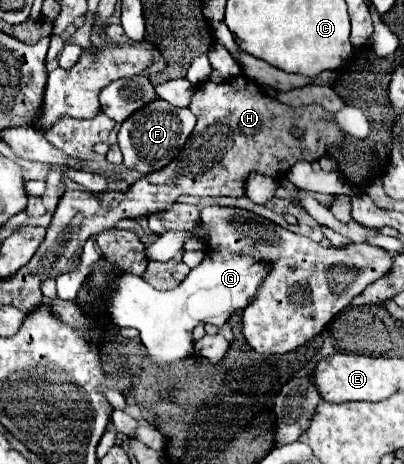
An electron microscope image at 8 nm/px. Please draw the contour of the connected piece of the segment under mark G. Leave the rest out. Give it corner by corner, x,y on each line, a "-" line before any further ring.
206,250
204,260
172,290
154,290
148,282
134,274
122,274
104,294
106,310
114,324
132,326
140,332
148,354
162,366
182,360
194,352
192,330
199,324
217,327
226,324
230,316
244,310
256,296
264,278
270,274
270,262
252,254
234,254
228,250

